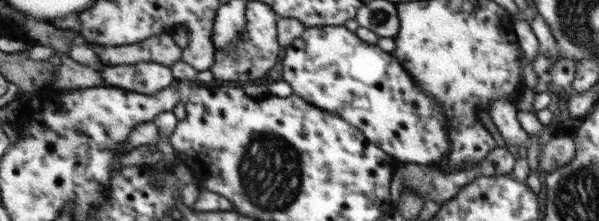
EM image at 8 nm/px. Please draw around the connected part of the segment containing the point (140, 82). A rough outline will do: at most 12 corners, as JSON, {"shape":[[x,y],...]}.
{"shape":[[156,62],[104,68],[108,86],[153,96],[177,82]]}

